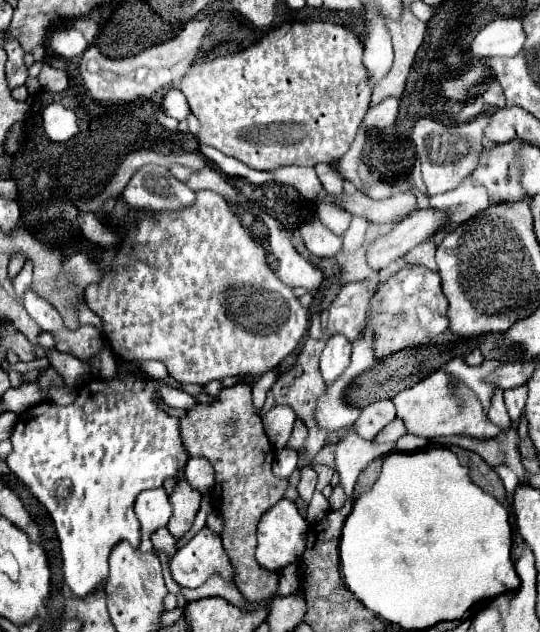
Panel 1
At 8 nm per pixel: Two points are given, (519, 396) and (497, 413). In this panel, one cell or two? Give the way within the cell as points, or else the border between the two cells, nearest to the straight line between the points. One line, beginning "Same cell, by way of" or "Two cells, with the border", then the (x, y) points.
Two cells, with the border (504, 390), (504, 402), (513, 426)

